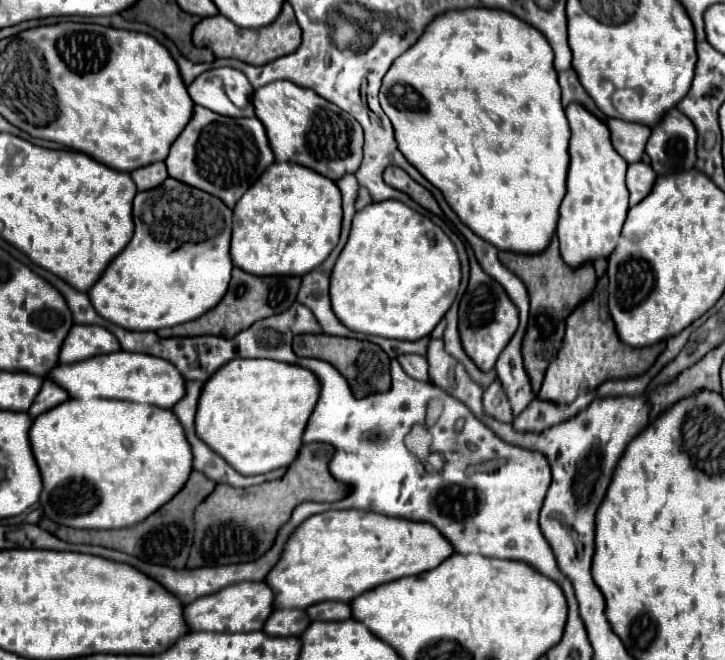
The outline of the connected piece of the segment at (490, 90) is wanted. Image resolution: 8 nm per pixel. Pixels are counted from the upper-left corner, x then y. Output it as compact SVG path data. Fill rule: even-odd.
M465 8L465 12L447 12L445 16L437 16L429 28L425 28L425 36L413 44L413 48L405 50L389 68L389 72L383 78L383 86L379 92L381 108L389 116L393 128L395 128L395 140L399 144L399 150L407 160L433 184L437 186L447 204L453 208L453 212L461 218L463 224L467 224L477 236L491 242L499 250L511 250L511 252L543 252L555 234L557 220L559 220L559 206L565 196L565 178L567 178L567 164L569 164L569 138L571 130L563 112L561 103L561 86L557 84L557 72L553 68L553 50L549 48L549 42L537 28L531 28L531 24L525 24L523 20L517 20L517 16L509 16L509 12L493 12L493 8Z

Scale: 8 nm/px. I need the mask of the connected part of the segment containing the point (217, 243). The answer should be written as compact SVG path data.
M167 178L153 190L139 192L133 202L135 234L127 248L109 264L97 284L87 292L95 310L109 322L127 330L161 330L191 322L217 306L225 296L231 280L231 208L219 198L187 186L179 180Z

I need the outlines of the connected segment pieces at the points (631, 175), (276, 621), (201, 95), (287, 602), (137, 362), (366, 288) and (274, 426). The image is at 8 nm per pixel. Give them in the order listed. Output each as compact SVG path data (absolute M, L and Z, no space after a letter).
M633 162L627 168L627 190L629 190L629 206L635 206L637 202L641 202L653 188L657 174L653 172L653 168L645 162Z
M275 610L265 622L263 632L271 636L301 636L311 624L305 610Z
M235 68L207 70L189 86L195 104L231 118L255 116L253 92L247 76Z
M329 510L307 518L295 530L295 534L289 538L283 550L281 560L269 572L265 582L275 592L275 608L309 608L309 604L317 604L325 600L351 602L363 592L373 590L381 584L433 570L453 552L455 550L451 542L429 522L391 518L369 510Z
M113 352L109 356L93 356L89 360L57 366L49 372L49 378L63 386L71 398L115 398L115 400L131 400L145 402L159 408L173 408L177 400L185 396L185 378L169 360L161 360L149 354L133 354L133 352Z
M399 200L373 202L353 218L349 240L331 276L331 304L337 318L355 332L421 340L451 308L461 284L461 264L449 236Z
M235 358L221 366L203 386L195 418L197 436L239 474L253 476L289 468L301 448L301 438L319 400L319 390L319 378L303 366Z

